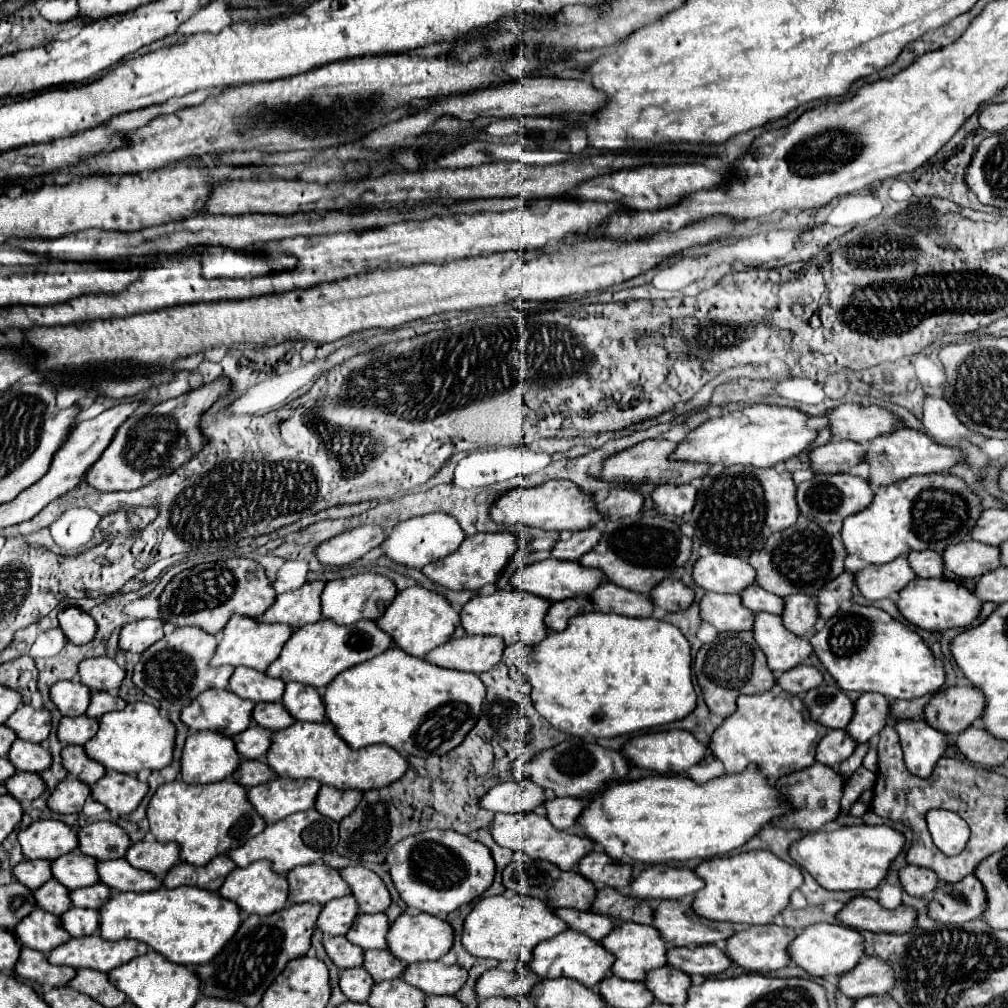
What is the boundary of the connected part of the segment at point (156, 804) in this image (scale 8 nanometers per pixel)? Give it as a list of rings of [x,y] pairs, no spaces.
[[[232,779],[210,785],[188,785],[184,781],[166,783],[152,795],[146,817],[154,839],[158,843],[178,843],[180,861],[190,865],[206,865],[216,855],[244,845],[266,827],[264,819],[248,805],[246,789]]]

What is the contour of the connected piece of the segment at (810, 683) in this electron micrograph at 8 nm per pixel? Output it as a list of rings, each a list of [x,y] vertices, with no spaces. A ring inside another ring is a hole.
[[[798,665],[794,669],[788,669],[784,671],[776,683],[792,693],[792,695],[800,695],[800,693],[806,693],[808,689],[814,689],[816,685],[822,683],[822,673],[816,669],[816,667],[810,667],[810,665]]]

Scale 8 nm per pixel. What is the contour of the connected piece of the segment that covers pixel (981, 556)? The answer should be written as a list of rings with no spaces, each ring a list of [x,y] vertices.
[[[960,541],[956,545],[948,545],[942,553],[944,569],[956,573],[958,577],[980,577],[996,567],[1000,567],[998,559],[1000,551],[992,545],[980,545],[978,541]]]

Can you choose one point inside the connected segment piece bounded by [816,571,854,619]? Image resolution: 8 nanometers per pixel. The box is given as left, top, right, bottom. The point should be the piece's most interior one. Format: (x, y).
(830, 598)

